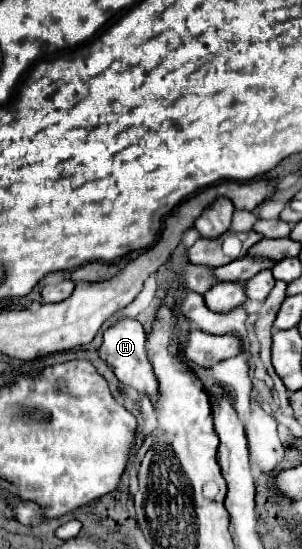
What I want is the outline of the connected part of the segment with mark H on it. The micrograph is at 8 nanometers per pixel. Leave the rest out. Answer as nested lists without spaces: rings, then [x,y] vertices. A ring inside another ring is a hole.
[[[128,318],[128,320],[122,320],[122,322],[110,326],[104,332],[104,342],[102,342],[98,352],[100,352],[100,358],[108,366],[114,368],[114,374],[122,384],[126,384],[126,386],[138,390],[140,394],[148,396],[152,402],[158,400],[158,394],[160,394],[158,392],[158,380],[156,380],[152,364],[150,364],[150,360],[146,356],[146,334],[144,334],[144,328],[142,328],[142,324],[138,320]]]

